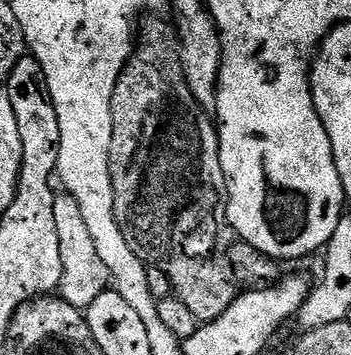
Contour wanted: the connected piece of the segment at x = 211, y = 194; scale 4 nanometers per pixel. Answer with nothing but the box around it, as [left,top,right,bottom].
[111,16,237,324]

